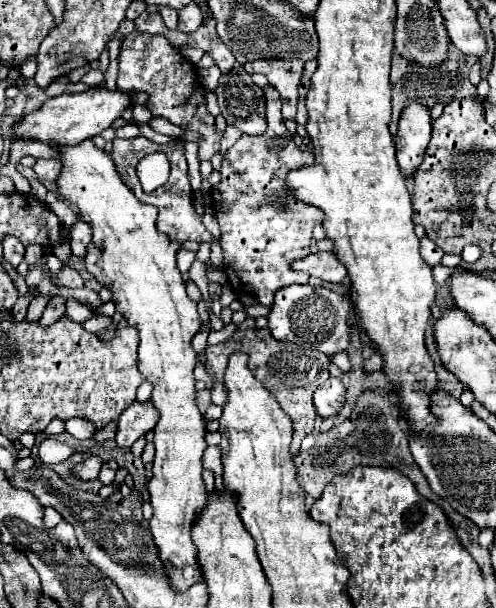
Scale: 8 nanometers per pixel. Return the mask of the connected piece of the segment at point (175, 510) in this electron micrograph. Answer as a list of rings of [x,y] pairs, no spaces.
[[[91,139],[81,141],[77,145],[59,145],[53,143],[55,149],[59,149],[61,159],[61,175],[57,179],[59,195],[63,201],[69,201],[79,207],[79,219],[91,225],[93,229],[93,241],[87,245],[85,265],[87,271],[103,285],[111,289],[111,301],[117,305],[117,311],[123,313],[123,317],[129,321],[129,325],[135,325],[139,329],[139,371],[147,381],[153,383],[153,403],[161,413],[159,423],[155,425],[155,461],[153,461],[153,479],[147,483],[147,491],[151,495],[153,505],[153,517],[149,519],[149,529],[153,533],[153,541],[159,547],[159,555],[163,563],[167,565],[169,579],[173,583],[175,591],[185,591],[193,583],[201,581],[201,569],[197,565],[197,547],[191,541],[191,529],[197,521],[197,515],[205,507],[207,491],[205,483],[201,479],[201,455],[207,447],[205,443],[205,423],[203,415],[199,413],[195,405],[195,379],[193,369],[197,355],[191,347],[191,339],[201,327],[197,303],[191,301],[185,293],[185,283],[175,267],[175,255],[179,247],[195,247],[193,243],[173,243],[165,235],[161,235],[155,229],[157,221],[157,207],[139,203],[135,195],[129,191],[129,187],[121,181],[117,175],[113,159],[103,151],[97,149]]]

